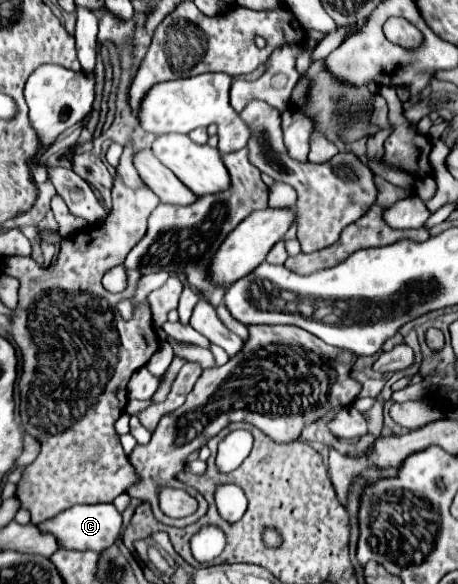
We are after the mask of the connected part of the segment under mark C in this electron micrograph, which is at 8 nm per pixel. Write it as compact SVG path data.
M97 503L97 505L75 505L67 511L63 511L61 515L57 515L55 519L49 519L45 523L39 525L43 531L49 531L57 537L57 541L61 543L61 547L65 549L79 549L79 551L105 551L111 545L115 545L115 541L121 537L121 527L123 527L123 517L121 513L115 509L113 503Z

